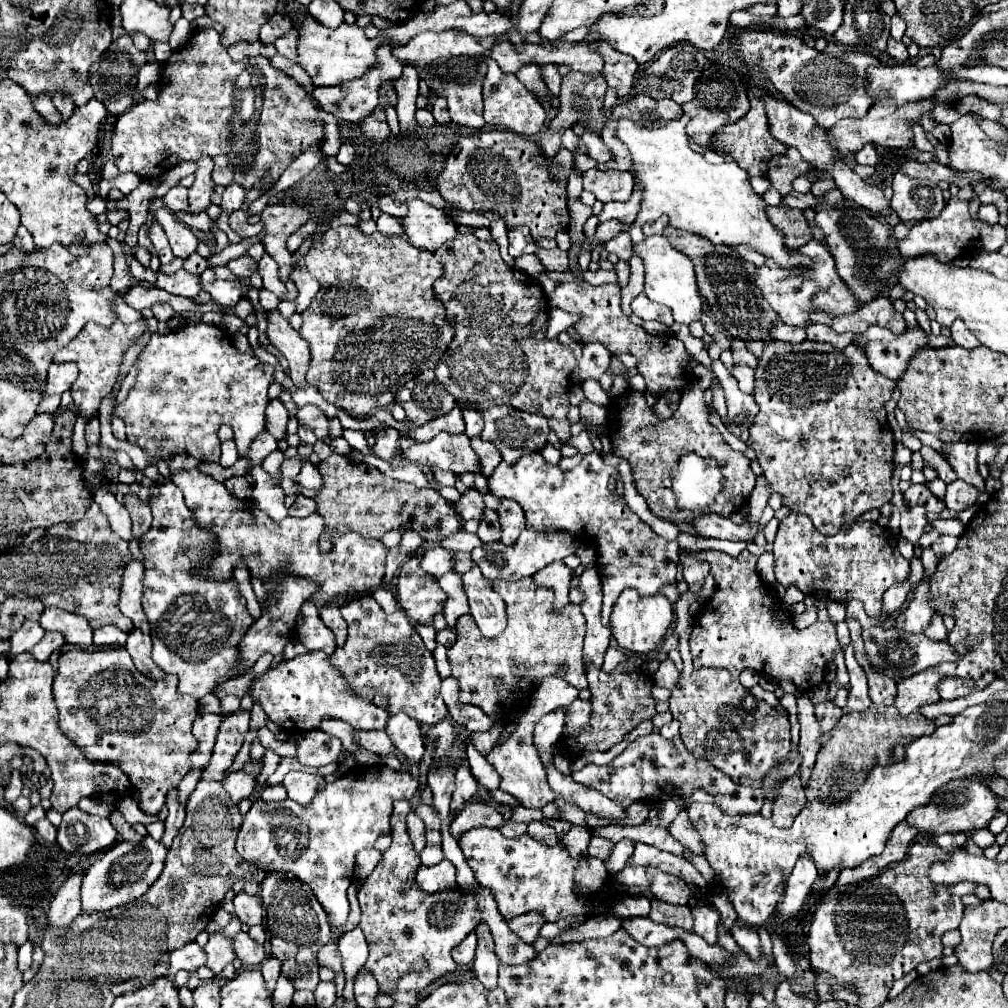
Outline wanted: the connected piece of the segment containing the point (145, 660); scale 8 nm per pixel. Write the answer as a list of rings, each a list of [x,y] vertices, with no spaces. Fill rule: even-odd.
[[[133,629],[129,633],[129,639],[127,639],[125,649],[129,651],[135,667],[143,675],[147,675],[151,679],[163,679],[165,677],[165,673],[159,671],[159,667],[151,659],[151,637],[149,635],[143,635],[139,629]]]

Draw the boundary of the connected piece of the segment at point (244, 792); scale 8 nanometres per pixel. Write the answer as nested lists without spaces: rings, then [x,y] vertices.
[[[235,771],[223,781],[223,789],[229,793],[233,803],[239,803],[241,799],[245,799],[253,793],[255,781],[257,781],[255,777],[247,775],[247,773],[241,773],[241,771]]]

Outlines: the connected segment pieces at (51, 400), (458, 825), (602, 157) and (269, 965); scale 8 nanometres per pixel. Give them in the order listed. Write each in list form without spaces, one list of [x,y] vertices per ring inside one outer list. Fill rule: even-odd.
[[[47,397],[47,399],[43,399],[41,403],[39,403],[39,409],[37,409],[37,413],[57,413],[59,411],[59,401],[61,401],[61,397]]]
[[[467,803],[465,809],[461,809],[451,825],[451,833],[455,839],[459,839],[461,831],[469,831],[473,827],[499,827],[503,823],[503,817],[497,809],[493,809],[487,803]]]
[[[585,131],[585,133],[581,135],[581,139],[583,139],[583,145],[587,147],[587,155],[589,155],[589,157],[593,157],[597,163],[607,163],[607,161],[609,161],[611,151],[605,147],[603,139],[601,139],[597,133]]]
[[[267,957],[263,963],[261,963],[261,973],[265,977],[265,987],[267,991],[273,991],[275,989],[275,983],[279,979],[279,973],[281,973],[281,963],[279,959],[275,957]]]

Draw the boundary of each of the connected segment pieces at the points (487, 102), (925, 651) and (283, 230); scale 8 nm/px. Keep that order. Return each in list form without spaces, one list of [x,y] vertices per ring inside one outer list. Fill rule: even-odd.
[[[489,59],[489,71],[483,79],[483,117],[485,123],[491,127],[509,129],[521,135],[537,135],[545,125],[545,109],[541,107],[539,99],[517,79],[513,73],[503,73],[493,59]]]
[[[869,627],[863,631],[863,643],[865,643],[865,655],[871,663],[871,667],[881,673],[887,675],[891,679],[905,679],[911,675],[917,675],[933,665],[939,665],[943,661],[951,661],[955,659],[955,653],[951,649],[951,645],[947,641],[931,641],[927,639],[923,633],[909,633],[903,629],[895,629],[895,627]]]
[[[281,203],[267,205],[261,213],[263,223],[263,239],[265,251],[279,263],[281,281],[289,279],[291,273],[291,253],[285,247],[285,241],[291,233],[295,233],[309,219],[309,211],[297,203]]]

